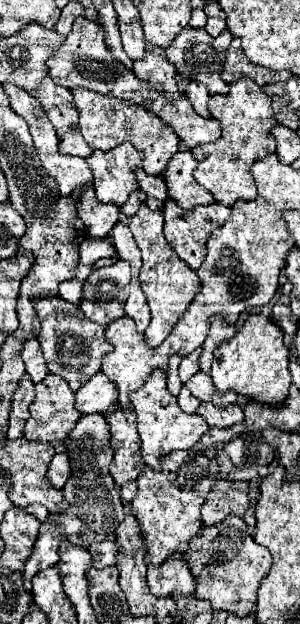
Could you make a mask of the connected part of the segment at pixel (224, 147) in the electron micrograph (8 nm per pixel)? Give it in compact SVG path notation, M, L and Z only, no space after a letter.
M242 78L230 84L230 94L210 96L208 110L210 116L220 122L222 136L212 144L196 146L192 150L194 158L198 160L198 168L194 172L196 182L210 190L214 200L224 206L232 206L236 200L254 200L256 184L250 168L254 160L272 154L276 148L276 140L270 130L278 122L274 118L270 96L254 80Z

